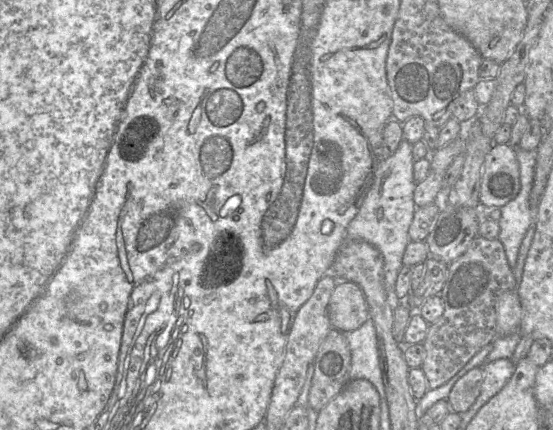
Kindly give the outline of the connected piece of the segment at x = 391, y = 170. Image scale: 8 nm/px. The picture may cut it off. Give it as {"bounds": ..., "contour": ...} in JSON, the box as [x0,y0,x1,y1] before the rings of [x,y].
{"bounds":[346,138,417,299],"contour":[[[403,138],[395,153],[379,162],[373,183],[346,232],[346,240],[365,241],[380,251],[384,259],[384,286],[391,299],[394,298],[395,283],[403,266],[404,251],[411,241],[408,230],[416,209],[413,193],[417,183],[413,176],[412,145]]]}

